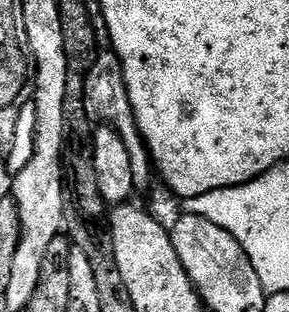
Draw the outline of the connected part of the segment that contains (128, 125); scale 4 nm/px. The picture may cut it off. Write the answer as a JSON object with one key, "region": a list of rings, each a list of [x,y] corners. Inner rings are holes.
{"region":[[[100,50],[92,58],[87,73],[83,76],[83,96],[87,117],[92,121],[102,121],[104,124],[115,127],[117,133],[121,133],[121,141],[125,141],[125,149],[129,149],[129,162],[133,165],[135,190],[142,193],[147,187],[147,178],[153,175],[151,153],[147,149],[147,142],[143,140],[143,134],[139,132],[137,117],[129,101],[129,93],[123,80],[123,63],[114,50],[106,50]]]}

